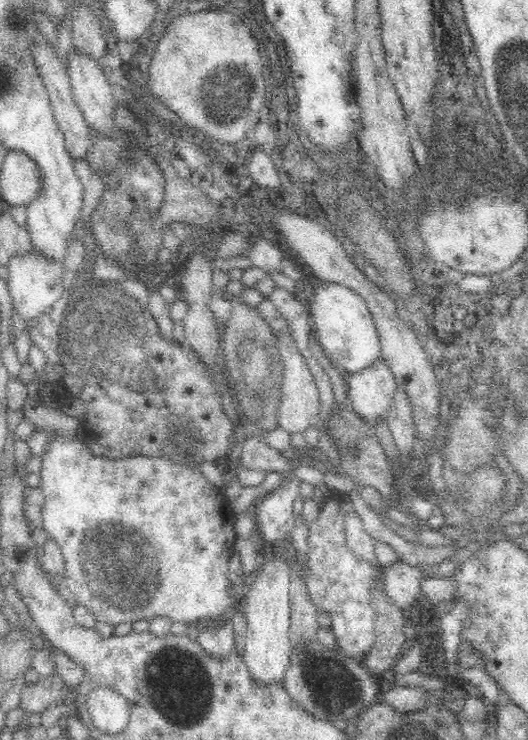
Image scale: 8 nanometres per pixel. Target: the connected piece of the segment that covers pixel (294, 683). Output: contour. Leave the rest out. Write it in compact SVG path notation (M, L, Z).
M314 636L308 642L291 644L288 666L282 676L282 686L294 702L313 718L332 723L336 720L355 722L360 714L379 700L378 681L359 663L359 660L341 652L327 649Z

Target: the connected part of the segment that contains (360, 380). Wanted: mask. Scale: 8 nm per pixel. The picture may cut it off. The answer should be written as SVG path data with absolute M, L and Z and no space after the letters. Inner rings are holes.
M380 356L368 368L347 376L348 404L360 418L374 427L378 418L386 418L397 388L390 367Z

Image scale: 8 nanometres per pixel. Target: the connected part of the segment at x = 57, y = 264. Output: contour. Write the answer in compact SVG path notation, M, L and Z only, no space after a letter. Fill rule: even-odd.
M31 246L26 253L15 253L8 262L8 291L12 297L12 305L20 313L23 326L26 327L31 319L45 314L65 292L63 286L65 266L64 262L56 261L52 257L42 255Z

